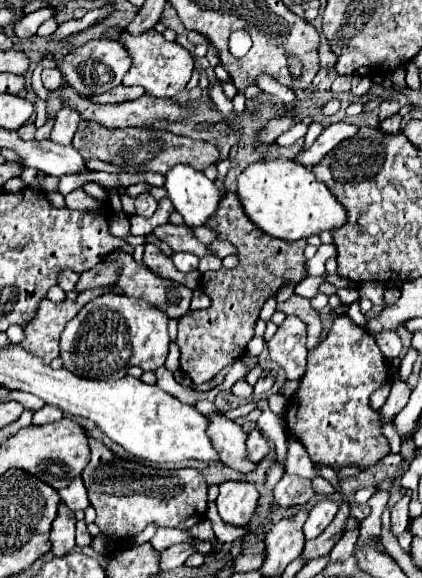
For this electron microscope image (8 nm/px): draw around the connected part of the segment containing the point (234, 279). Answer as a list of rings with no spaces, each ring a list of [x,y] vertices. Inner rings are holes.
[[[255,102],[247,106],[247,114],[241,116],[239,124],[239,152],[235,158],[231,158],[231,170],[227,174],[227,194],[221,198],[219,208],[215,214],[205,222],[207,228],[217,232],[219,240],[227,240],[237,248],[239,256],[239,268],[241,270],[219,270],[219,272],[205,272],[203,274],[203,290],[211,298],[211,306],[207,310],[189,312],[179,320],[179,336],[177,346],[181,350],[181,370],[191,378],[193,384],[209,382],[215,374],[219,374],[221,368],[229,366],[233,360],[241,358],[245,354],[247,342],[255,336],[253,328],[259,320],[259,312],[263,304],[277,294],[277,290],[285,284],[299,284],[307,276],[305,268],[305,256],[303,250],[307,246],[307,240],[295,240],[295,242],[279,242],[277,238],[267,238],[267,234],[255,230],[251,222],[247,222],[247,216],[243,214],[243,208],[239,206],[239,200],[235,198],[235,178],[251,164],[265,158],[267,146],[257,144],[255,134],[259,128],[275,116],[285,114],[291,108],[275,110],[267,102]]]

